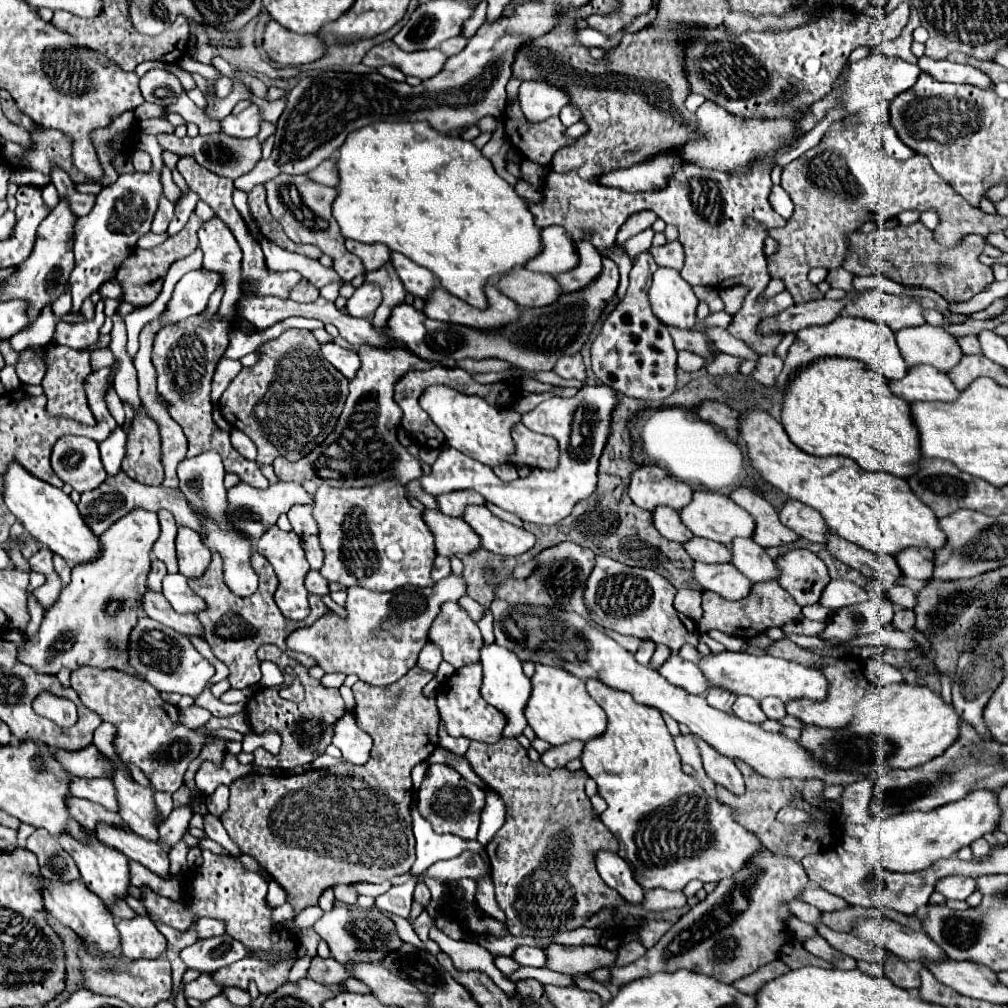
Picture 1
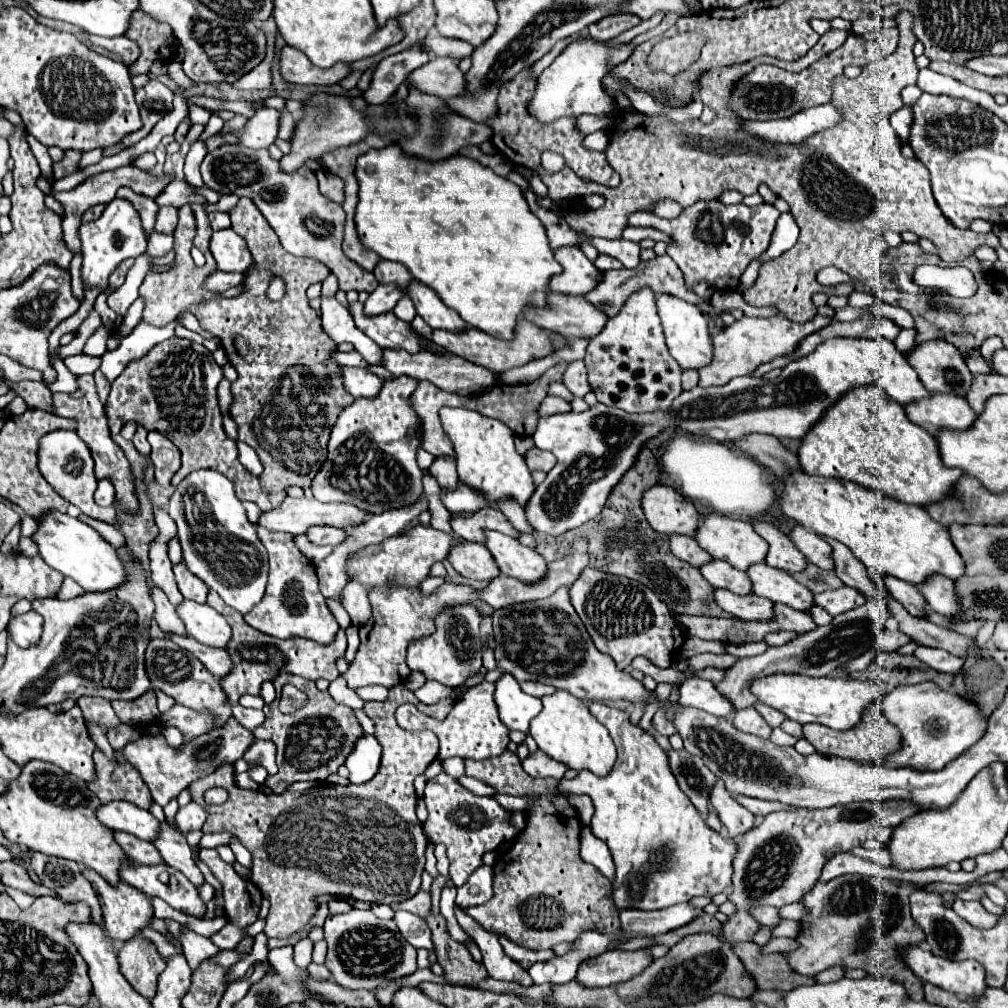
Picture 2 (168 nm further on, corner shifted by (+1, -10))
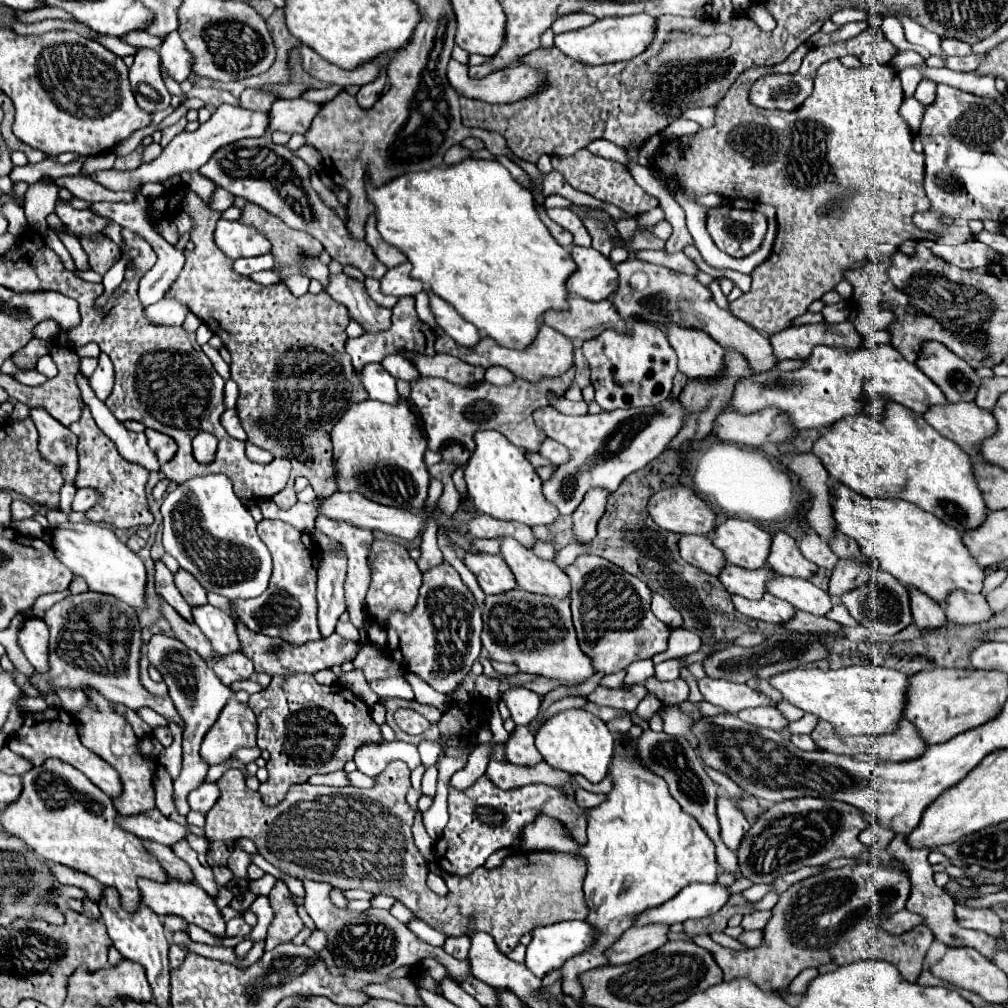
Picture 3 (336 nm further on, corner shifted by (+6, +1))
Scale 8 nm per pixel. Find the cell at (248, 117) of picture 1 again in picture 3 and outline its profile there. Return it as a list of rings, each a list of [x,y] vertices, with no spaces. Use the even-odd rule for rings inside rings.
[[[276,99],[268,111],[266,133],[306,133],[320,105],[306,99]]]

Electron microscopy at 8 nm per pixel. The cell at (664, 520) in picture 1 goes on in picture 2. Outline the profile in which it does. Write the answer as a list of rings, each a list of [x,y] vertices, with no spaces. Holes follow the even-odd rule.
[[[671,536],[669,542],[671,542],[671,552],[673,552],[677,558],[689,562],[689,564],[695,566],[695,568],[701,568],[701,566],[705,566],[707,562],[713,560],[711,554],[705,552],[705,550],[697,544],[697,540],[691,538],[691,536]]]

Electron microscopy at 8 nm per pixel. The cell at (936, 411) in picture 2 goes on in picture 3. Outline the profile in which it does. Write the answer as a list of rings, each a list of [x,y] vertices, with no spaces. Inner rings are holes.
[[[946,403],[932,405],[924,413],[928,425],[932,425],[940,435],[958,443],[968,455],[976,455],[978,445],[996,433],[996,419],[990,411],[980,409],[976,403]]]

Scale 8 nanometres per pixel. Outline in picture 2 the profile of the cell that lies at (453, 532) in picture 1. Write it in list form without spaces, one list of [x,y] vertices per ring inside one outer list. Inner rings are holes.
[[[469,542],[457,544],[453,546],[453,552],[449,552],[447,558],[461,576],[471,580],[491,582],[501,574],[497,562],[493,560],[485,544],[469,544]]]

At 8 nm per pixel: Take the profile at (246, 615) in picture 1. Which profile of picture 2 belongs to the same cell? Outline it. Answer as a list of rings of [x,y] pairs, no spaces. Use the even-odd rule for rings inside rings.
[[[209,592],[207,604],[211,608],[215,608],[233,628],[233,638],[231,638],[229,648],[227,648],[227,652],[231,654],[231,660],[233,660],[233,672],[225,680],[221,680],[221,686],[223,686],[231,704],[237,704],[239,696],[243,696],[243,694],[259,696],[261,684],[267,680],[273,682],[281,672],[297,674],[297,676],[303,676],[307,680],[319,680],[319,678],[335,680],[339,676],[337,660],[343,658],[345,648],[347,648],[347,638],[345,638],[343,630],[339,630],[339,634],[331,646],[313,644],[313,640],[277,640],[273,636],[265,636],[265,634],[257,632],[255,628],[249,628],[249,624],[245,624],[245,620],[243,620],[243,614],[229,608],[217,596],[217,592]]]

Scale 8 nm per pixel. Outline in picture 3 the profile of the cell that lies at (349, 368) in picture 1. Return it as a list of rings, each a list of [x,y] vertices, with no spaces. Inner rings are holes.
[[[368,363],[362,371],[356,373],[360,377],[360,383],[368,391],[370,399],[382,401],[382,403],[396,403],[398,391],[394,377],[380,365],[380,363]]]

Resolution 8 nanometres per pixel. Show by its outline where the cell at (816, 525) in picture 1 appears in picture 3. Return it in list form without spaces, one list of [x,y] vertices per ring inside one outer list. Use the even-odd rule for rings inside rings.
[[[806,533],[800,543],[800,553],[810,559],[812,563],[816,563],[818,567],[824,567],[824,569],[834,569],[834,565],[838,563],[838,555],[832,553],[828,541],[824,541],[818,533]]]

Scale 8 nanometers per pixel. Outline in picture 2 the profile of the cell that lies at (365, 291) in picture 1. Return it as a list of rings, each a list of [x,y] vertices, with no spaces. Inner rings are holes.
[[[381,284],[375,292],[369,294],[367,302],[365,302],[365,312],[369,316],[377,316],[377,314],[385,314],[391,312],[395,308],[395,304],[407,294],[407,286],[401,288],[397,284]]]

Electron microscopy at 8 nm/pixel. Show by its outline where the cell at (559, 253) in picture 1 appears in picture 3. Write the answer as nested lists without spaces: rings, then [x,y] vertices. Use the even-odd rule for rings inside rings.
[[[572,247],[572,259],[578,271],[568,277],[568,293],[590,301],[602,301],[618,287],[618,273],[608,257],[592,247]]]

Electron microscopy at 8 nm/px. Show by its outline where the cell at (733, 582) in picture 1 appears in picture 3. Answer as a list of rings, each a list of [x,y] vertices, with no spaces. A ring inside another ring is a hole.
[[[766,593],[760,601],[748,601],[744,597],[732,595],[732,603],[740,613],[770,623],[786,623],[794,615],[794,607],[788,601],[782,601],[770,593]]]

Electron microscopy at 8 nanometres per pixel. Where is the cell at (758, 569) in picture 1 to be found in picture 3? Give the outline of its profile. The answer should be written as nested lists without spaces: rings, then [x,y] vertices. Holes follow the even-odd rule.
[[[770,569],[772,577],[768,579],[768,593],[778,599],[792,603],[800,611],[808,611],[814,615],[826,615],[832,609],[832,599],[826,591],[818,589],[812,581],[804,581],[798,577],[784,577]]]

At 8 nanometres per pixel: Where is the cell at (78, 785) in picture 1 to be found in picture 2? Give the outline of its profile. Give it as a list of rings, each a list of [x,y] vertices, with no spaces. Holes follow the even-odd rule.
[[[103,804],[97,810],[97,818],[115,832],[129,832],[141,840],[157,840],[161,824],[149,810],[141,810],[135,804]]]

